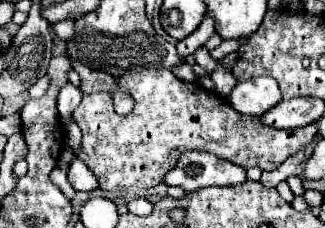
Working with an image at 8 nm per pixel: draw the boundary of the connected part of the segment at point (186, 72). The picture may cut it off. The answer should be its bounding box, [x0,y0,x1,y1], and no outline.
[172,64,198,82]

